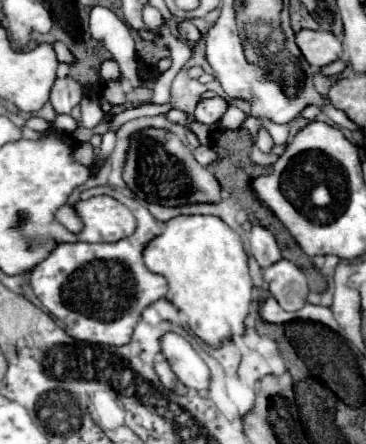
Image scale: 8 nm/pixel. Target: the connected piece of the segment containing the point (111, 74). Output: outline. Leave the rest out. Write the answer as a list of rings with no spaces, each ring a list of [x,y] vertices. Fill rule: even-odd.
[[[114,60],[102,62],[102,66],[100,66],[100,76],[102,76],[104,80],[116,80],[116,78],[120,78],[120,68],[118,68],[118,64],[116,64]]]

